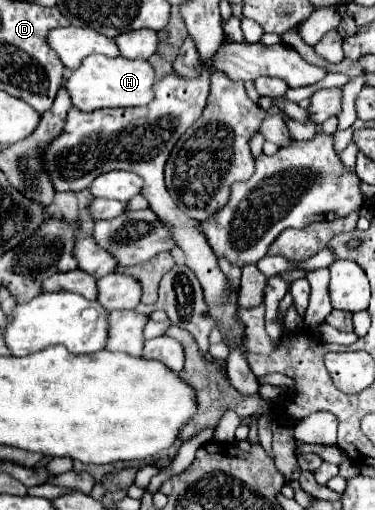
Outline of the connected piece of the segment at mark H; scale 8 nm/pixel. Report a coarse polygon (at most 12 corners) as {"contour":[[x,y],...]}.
{"contour":[[89,55],[63,87],[79,111],[153,99],[147,61]]}

